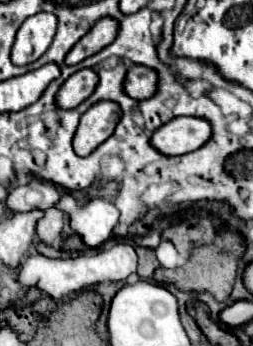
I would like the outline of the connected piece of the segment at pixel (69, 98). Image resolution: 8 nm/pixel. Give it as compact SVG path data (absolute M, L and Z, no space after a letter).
M83 68L75 72L73 76L69 76L69 80L61 86L57 94L59 108L79 106L83 100L87 100L87 96L91 96L91 92L95 90L95 84L99 84L99 74L93 68Z

